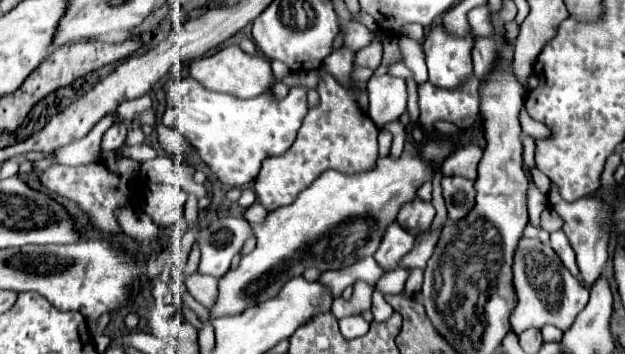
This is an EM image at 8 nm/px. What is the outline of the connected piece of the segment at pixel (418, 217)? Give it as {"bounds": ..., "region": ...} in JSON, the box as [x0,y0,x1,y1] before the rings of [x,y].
{"bounds":[397,197,435,235],"region":[[[415,197],[415,201],[409,201],[407,205],[403,205],[403,209],[399,211],[397,223],[403,229],[407,229],[411,235],[417,235],[419,231],[427,231],[431,227],[433,217],[435,217],[433,205],[427,201],[419,201],[419,197]]]}

